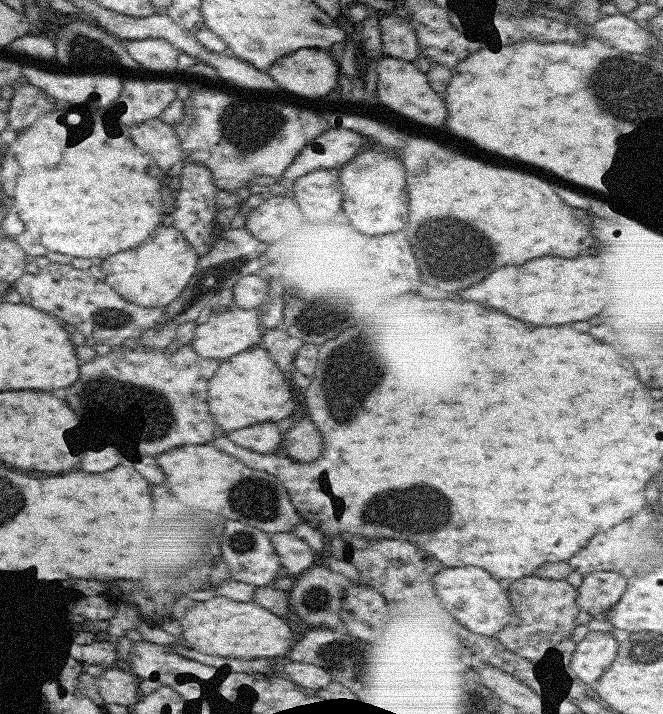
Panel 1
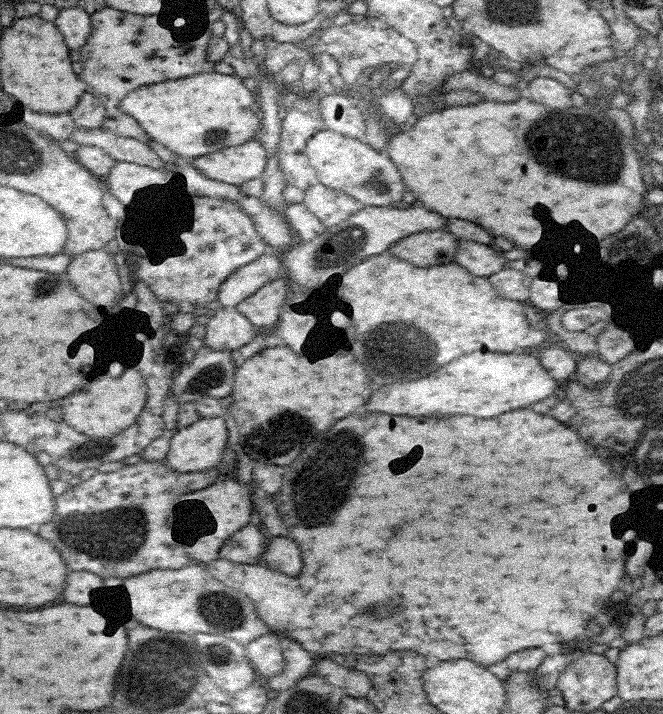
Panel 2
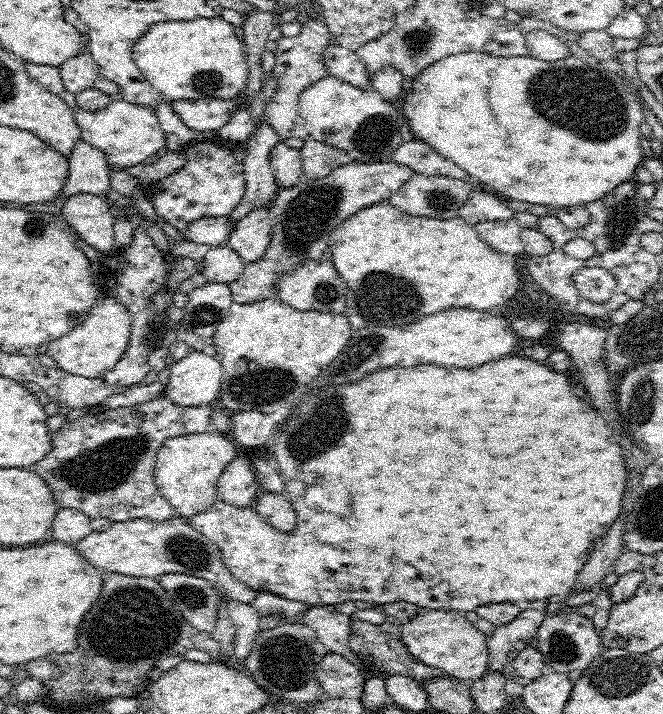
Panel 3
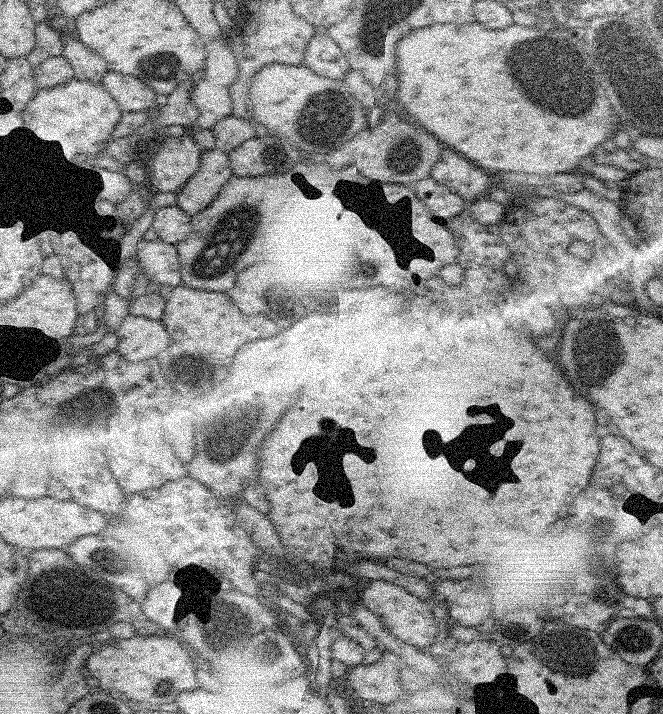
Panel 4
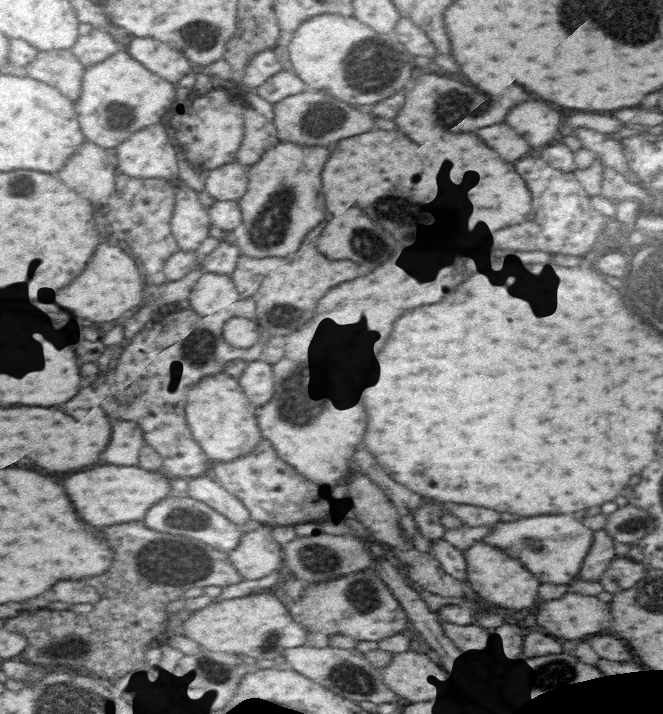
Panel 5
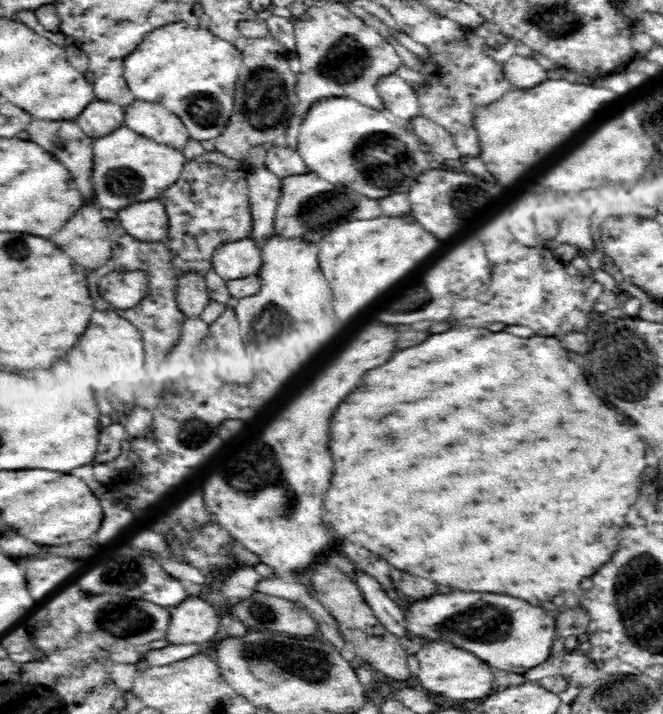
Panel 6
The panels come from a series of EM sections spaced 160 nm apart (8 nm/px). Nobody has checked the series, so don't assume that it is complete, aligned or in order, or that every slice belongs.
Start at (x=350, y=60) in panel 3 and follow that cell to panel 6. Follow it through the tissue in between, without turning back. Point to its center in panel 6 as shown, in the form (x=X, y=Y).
(x=397, y=93)

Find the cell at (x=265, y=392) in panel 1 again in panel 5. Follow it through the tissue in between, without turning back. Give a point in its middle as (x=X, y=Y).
(x=223, y=420)

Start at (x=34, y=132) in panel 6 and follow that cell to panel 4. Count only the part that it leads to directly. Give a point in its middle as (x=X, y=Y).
(x=17, y=87)

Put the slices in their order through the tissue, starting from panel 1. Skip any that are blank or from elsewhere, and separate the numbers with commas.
1, 2, 3, 4, 5, 6

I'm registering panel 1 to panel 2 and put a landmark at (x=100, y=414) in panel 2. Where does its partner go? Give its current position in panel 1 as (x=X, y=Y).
(x=144, y=279)

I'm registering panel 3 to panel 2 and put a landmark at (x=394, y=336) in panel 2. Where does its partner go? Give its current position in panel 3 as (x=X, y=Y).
(x=384, y=283)

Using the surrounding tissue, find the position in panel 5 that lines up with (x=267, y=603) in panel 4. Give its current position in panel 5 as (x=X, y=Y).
(x=366, y=545)

